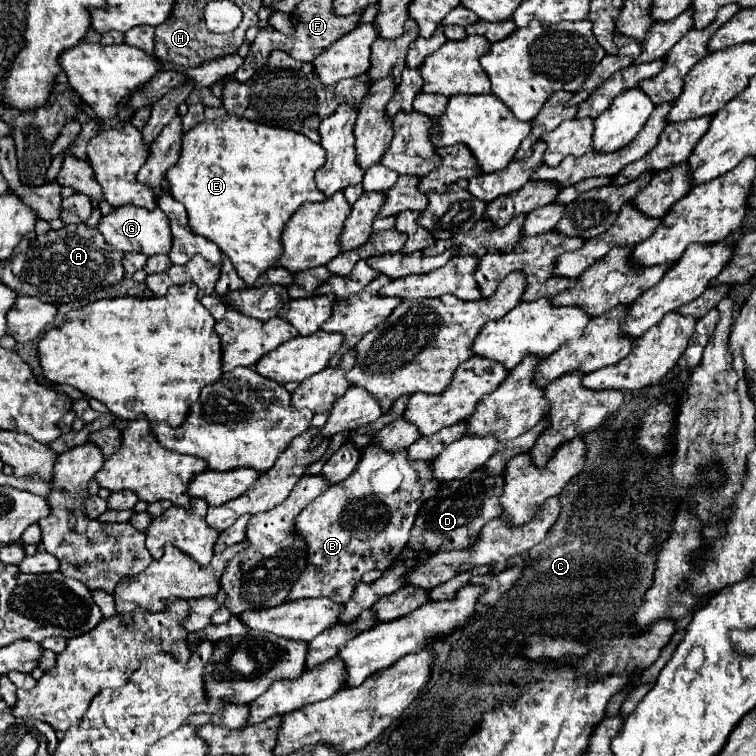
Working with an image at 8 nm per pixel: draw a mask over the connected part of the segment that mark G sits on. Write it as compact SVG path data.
M124 205L118 207L114 213L102 217L98 231L104 235L106 243L110 243L114 249L124 253L144 253L144 255L168 255L172 249L172 231L170 221L162 209L148 211L144 207L136 205Z

